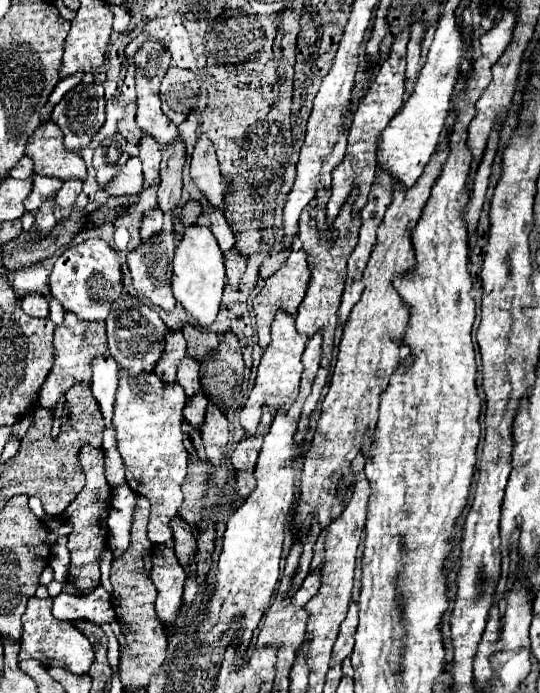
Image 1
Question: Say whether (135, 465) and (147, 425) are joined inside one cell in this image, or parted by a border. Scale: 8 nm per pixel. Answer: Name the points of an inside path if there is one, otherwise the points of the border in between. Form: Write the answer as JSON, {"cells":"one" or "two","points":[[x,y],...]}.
{"cells":"one","points":[[154,445]]}

